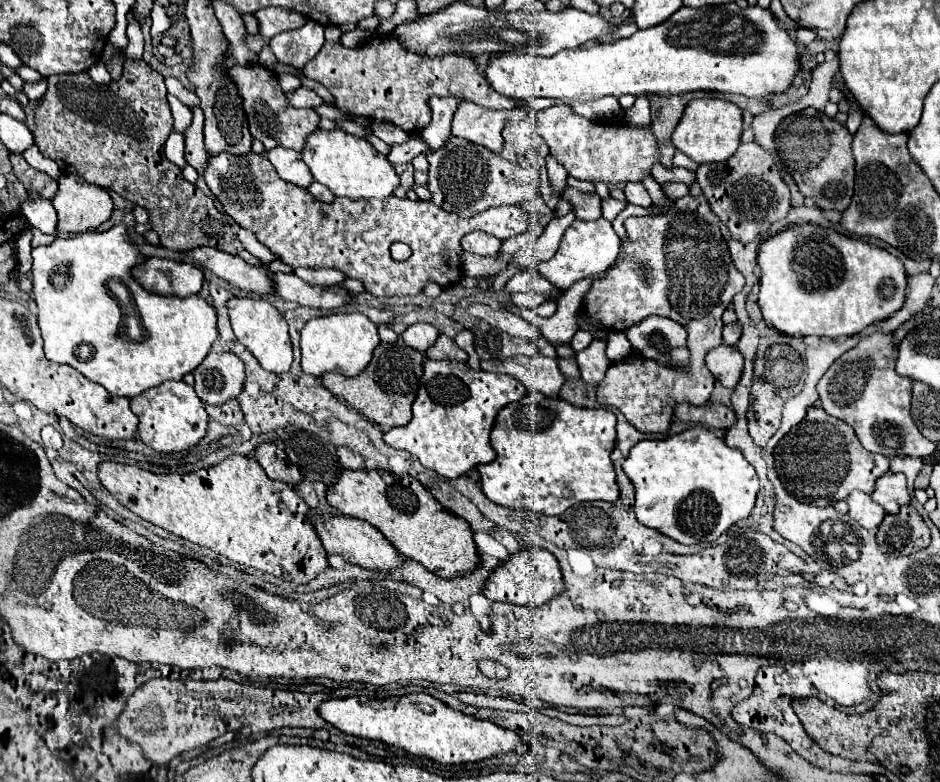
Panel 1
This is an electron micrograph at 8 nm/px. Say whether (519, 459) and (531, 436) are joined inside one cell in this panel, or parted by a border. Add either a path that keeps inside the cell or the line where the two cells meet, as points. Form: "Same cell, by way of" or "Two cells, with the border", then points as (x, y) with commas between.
Same cell, by way of (527, 447)

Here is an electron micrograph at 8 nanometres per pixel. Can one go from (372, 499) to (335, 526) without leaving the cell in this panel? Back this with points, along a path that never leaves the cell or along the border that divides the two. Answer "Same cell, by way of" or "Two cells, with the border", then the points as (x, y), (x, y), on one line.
Two cells, with the border (337, 514), (359, 518), (359, 520), (368, 522), (371, 526), (377, 528), (378, 533), (381, 533), (395, 547), (395, 550), (404, 557)

